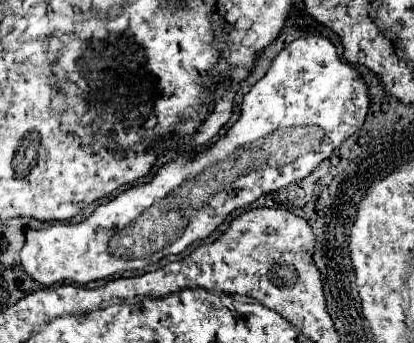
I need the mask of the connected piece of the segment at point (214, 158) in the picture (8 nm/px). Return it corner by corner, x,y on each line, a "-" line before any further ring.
309,35
309,37
299,37
297,41
289,43
277,57
275,61
271,63
267,75
257,83
253,85
253,89
243,97
243,105
241,105
241,117
239,121
229,129
227,137
225,139
219,139
215,143
215,147
199,153
195,159
187,159
187,157
177,157
175,161
163,165
157,175
146,184
139,185
139,187
133,187
125,193
119,193
115,199
111,199
109,203
103,203
99,205
91,217
87,217
85,221
81,223
57,223
57,225
51,225
47,229
41,229
41,231
27,231
27,241
25,241
25,247
21,249
21,265
23,265
23,271
35,279
37,283
41,283
43,287
51,287
55,283
61,283
61,281
75,281
75,283
91,283
91,281
97,281
97,279
107,279
115,273
123,273
123,271
139,271
139,269
145,269
147,265
167,257
167,255
177,255
181,253
183,249
187,249
189,245
205,239
207,235
211,235
219,225
221,221
235,209
243,209
247,205
251,205
253,201
257,201
263,193
269,193
269,191
277,191
281,187
287,187
303,177
307,177
321,161
325,161
333,149
337,149
347,137
351,137
365,121
365,115
369,111
369,87
365,83
365,79
361,77
361,73
349,65
349,63
343,63
337,53
335,53
335,45
325,39
325,37
317,37
317,35

